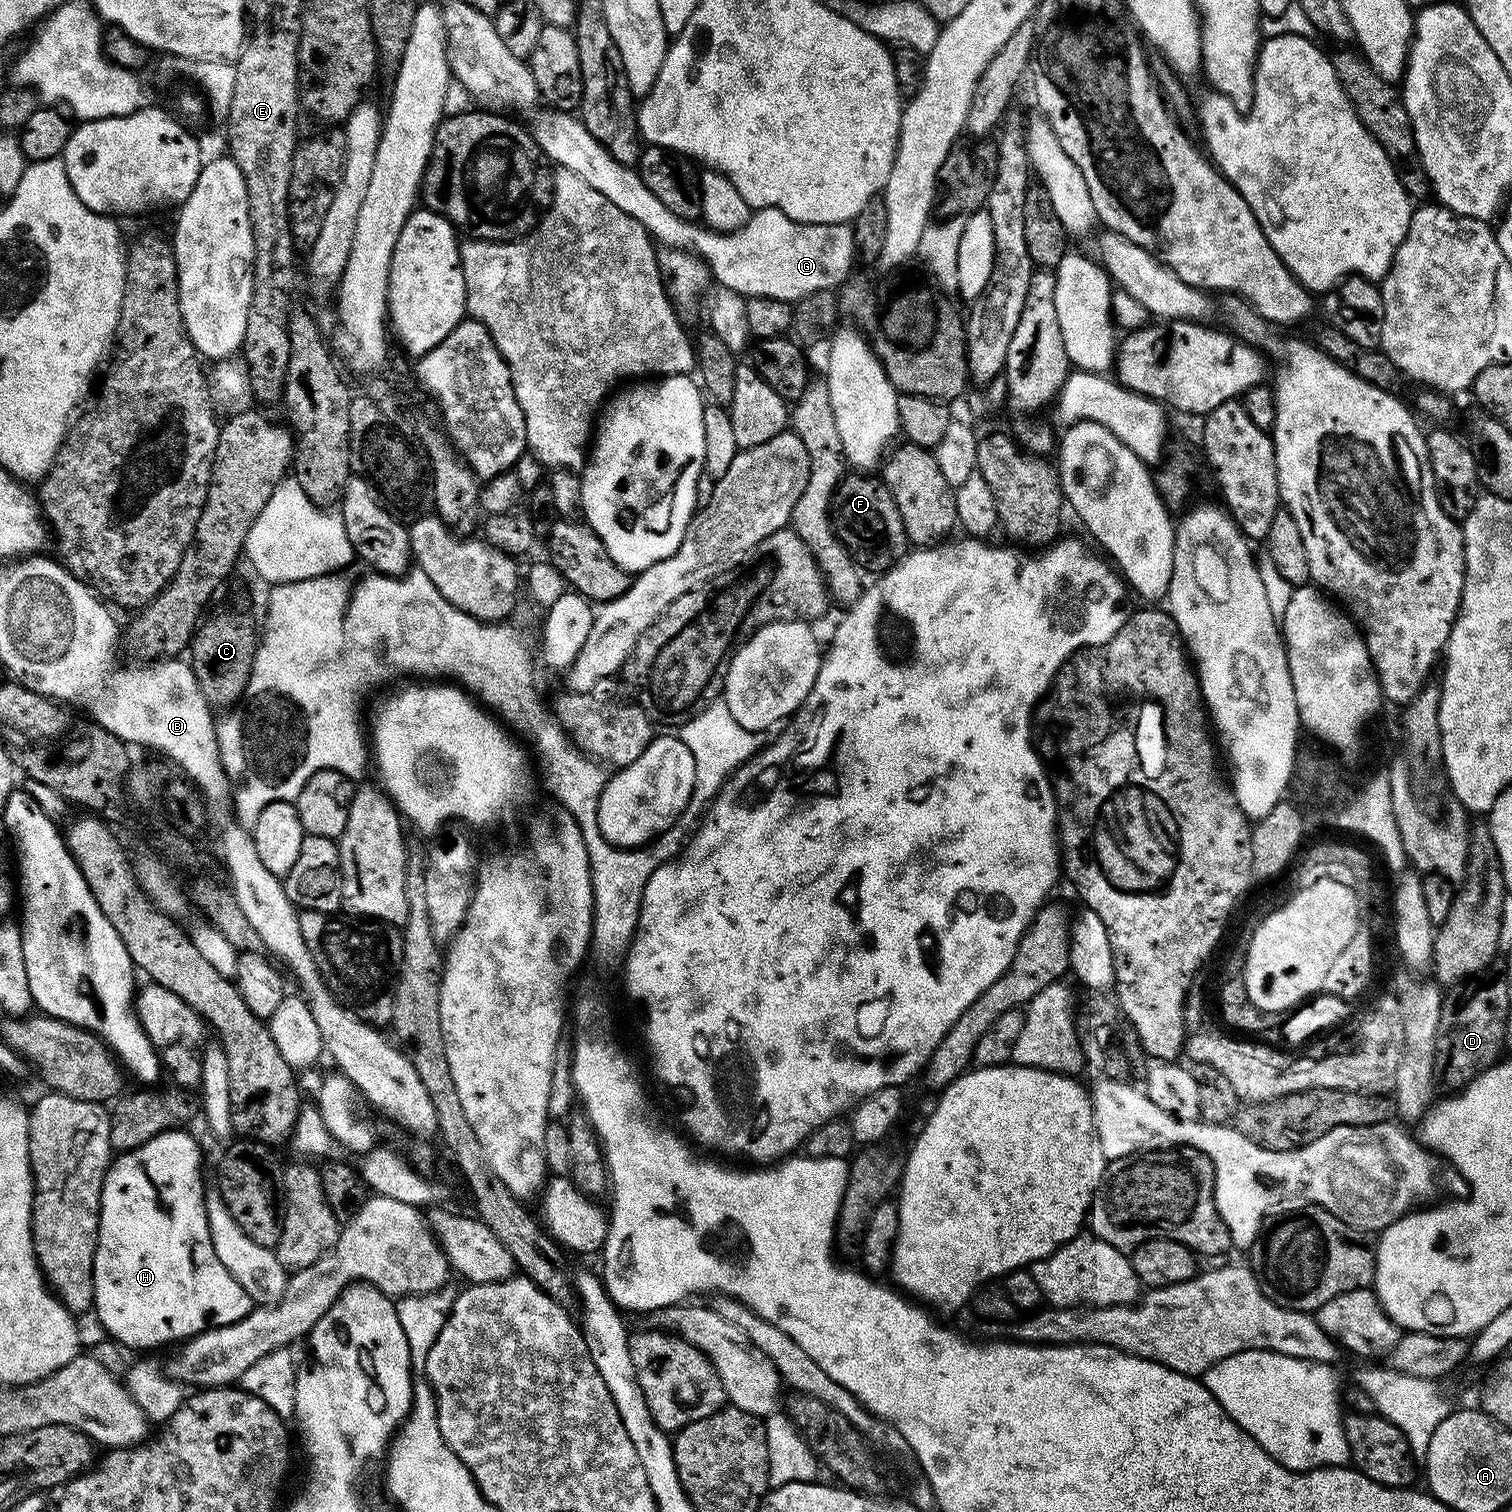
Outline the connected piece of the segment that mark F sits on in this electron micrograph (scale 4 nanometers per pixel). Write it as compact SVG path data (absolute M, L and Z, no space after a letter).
M848 474L840 481L832 496L832 527L836 529L836 537L852 553L857 565L864 570L869 568L872 574L883 574L893 568L899 560L904 559L910 548L902 514L898 514L898 506L892 497L892 489L884 485L883 479L876 477L875 480L872 474Z

